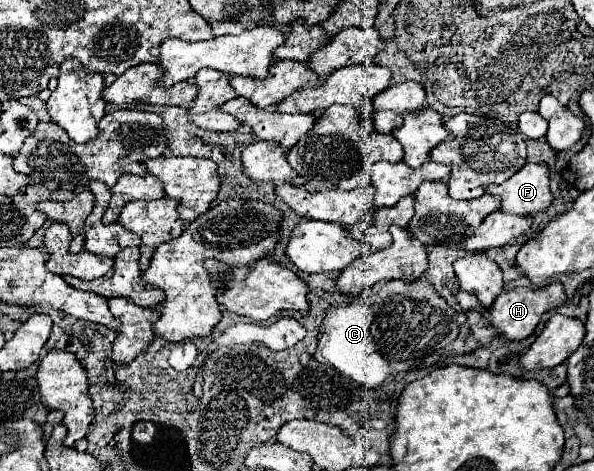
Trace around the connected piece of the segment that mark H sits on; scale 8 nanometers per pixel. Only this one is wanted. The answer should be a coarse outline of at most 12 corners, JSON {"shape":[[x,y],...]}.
{"shape":[[559,281],[503,291],[483,315],[523,341],[567,301]]}

